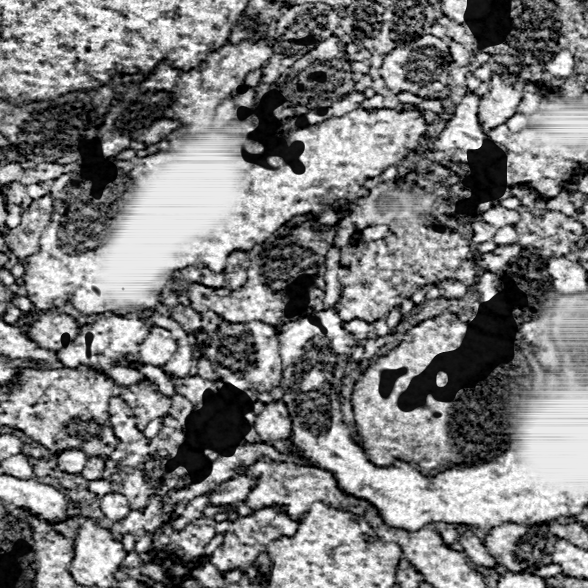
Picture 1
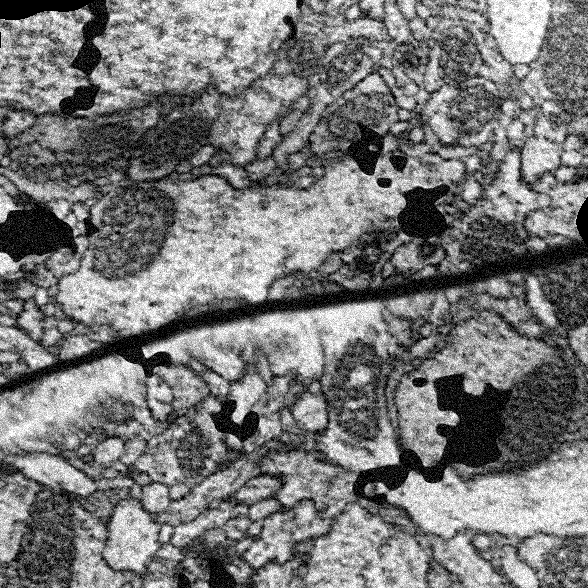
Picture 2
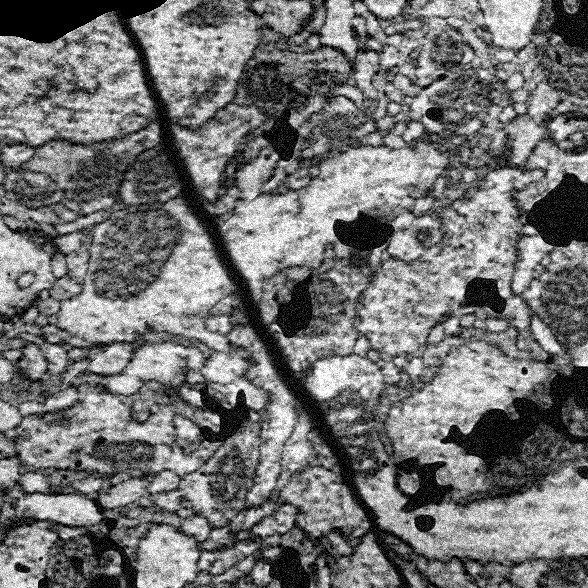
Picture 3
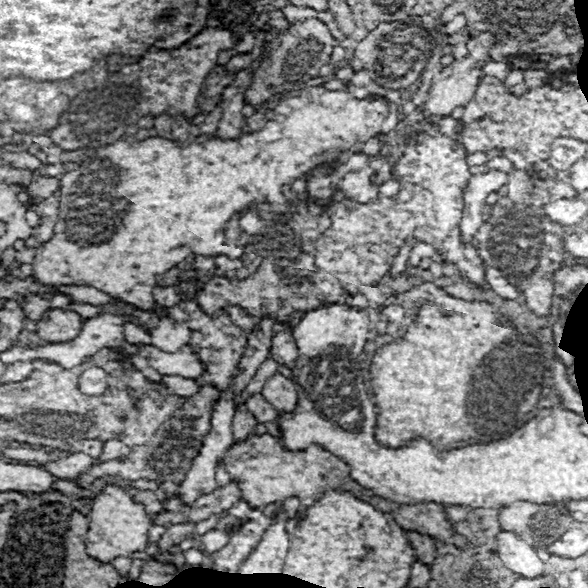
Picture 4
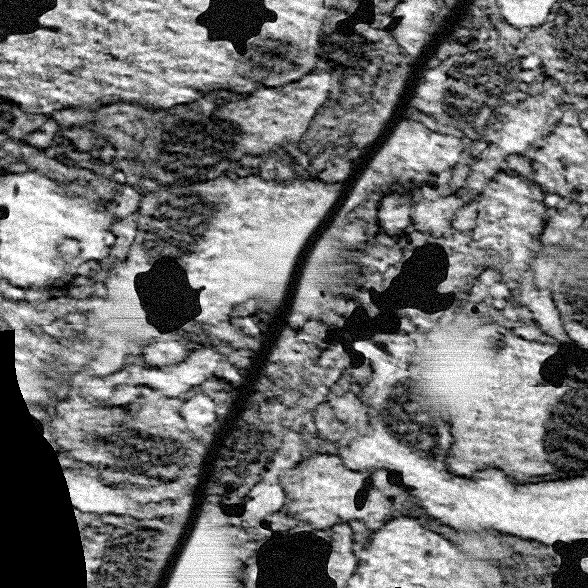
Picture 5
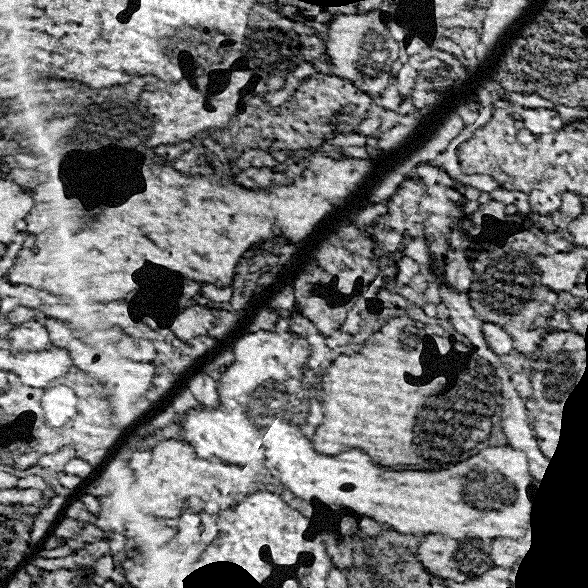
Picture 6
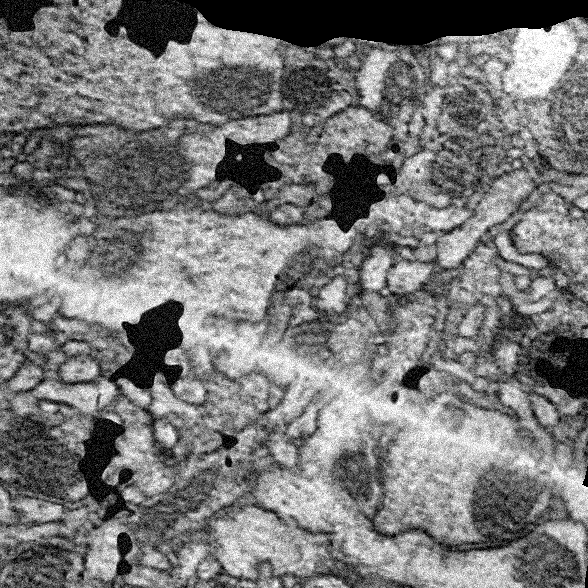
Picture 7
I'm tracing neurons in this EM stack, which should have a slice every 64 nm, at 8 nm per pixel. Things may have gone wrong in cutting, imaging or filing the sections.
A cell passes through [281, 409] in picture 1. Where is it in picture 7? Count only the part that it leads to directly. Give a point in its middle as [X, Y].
[280, 446]

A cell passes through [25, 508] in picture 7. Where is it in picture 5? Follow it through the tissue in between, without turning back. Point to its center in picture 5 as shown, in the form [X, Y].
[169, 492]

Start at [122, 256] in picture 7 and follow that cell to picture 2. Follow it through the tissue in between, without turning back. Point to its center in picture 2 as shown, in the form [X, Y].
[152, 249]

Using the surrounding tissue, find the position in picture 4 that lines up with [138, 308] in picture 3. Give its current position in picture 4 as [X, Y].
[109, 257]

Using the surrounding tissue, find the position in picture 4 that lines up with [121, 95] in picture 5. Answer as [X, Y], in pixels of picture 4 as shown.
[22, 68]

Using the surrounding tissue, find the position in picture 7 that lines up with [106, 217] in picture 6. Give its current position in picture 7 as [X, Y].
[150, 264]

